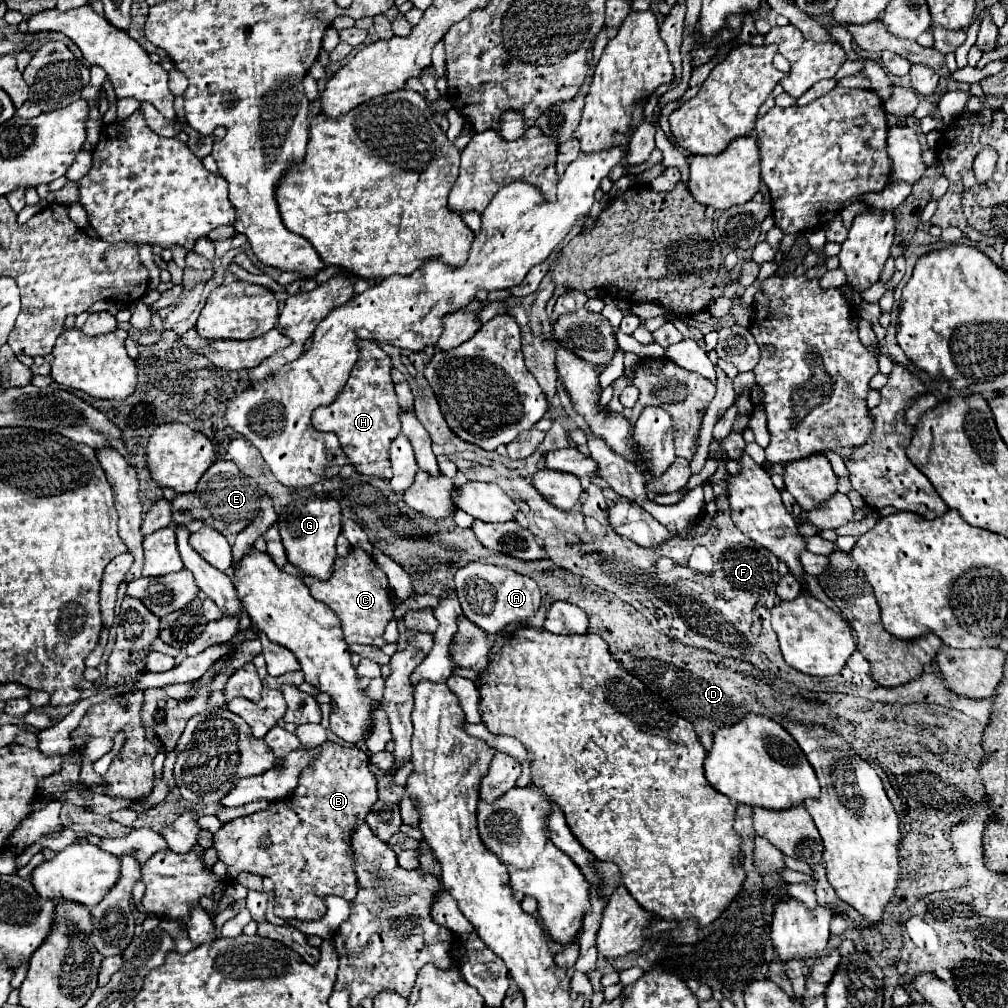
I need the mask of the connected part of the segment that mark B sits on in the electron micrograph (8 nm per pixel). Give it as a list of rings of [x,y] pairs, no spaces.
[[[323,742],[321,754],[313,762],[311,770],[299,774],[299,784],[295,794],[285,800],[271,804],[267,810],[235,818],[229,824],[223,824],[213,834],[213,846],[219,858],[227,864],[227,877],[234,880],[239,872],[253,872],[259,876],[271,878],[275,884],[275,916],[297,918],[297,920],[317,920],[326,913],[323,896],[335,894],[345,900],[357,896],[357,874],[353,870],[355,856],[351,850],[351,834],[357,822],[367,818],[371,806],[377,802],[377,778],[369,770],[369,756],[355,744],[335,744]]]

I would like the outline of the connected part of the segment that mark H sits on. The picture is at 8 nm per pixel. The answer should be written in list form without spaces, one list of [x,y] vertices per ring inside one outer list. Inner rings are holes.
[[[359,340],[359,360],[357,366],[351,370],[347,384],[343,386],[343,390],[337,394],[337,398],[327,404],[327,406],[319,406],[313,412],[313,426],[321,432],[337,432],[339,434],[339,442],[349,458],[349,462],[363,474],[371,474],[377,478],[391,478],[391,464],[389,464],[389,444],[397,438],[397,434],[401,432],[401,422],[399,422],[399,402],[397,402],[397,394],[391,382],[391,360],[389,356],[371,340]]]

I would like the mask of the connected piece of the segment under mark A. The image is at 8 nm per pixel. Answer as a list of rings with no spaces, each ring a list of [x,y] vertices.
[[[471,562],[457,570],[453,582],[455,582],[455,592],[461,602],[463,614],[471,622],[481,626],[487,634],[501,634],[515,620],[531,618],[541,606],[537,582],[507,568]]]

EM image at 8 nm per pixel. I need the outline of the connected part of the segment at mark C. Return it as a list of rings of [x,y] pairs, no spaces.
[[[355,548],[349,552],[349,556],[335,558],[333,572],[327,580],[303,576],[303,582],[309,586],[315,600],[327,604],[337,614],[347,644],[371,644],[385,632],[385,626],[391,620],[393,612],[393,594],[387,576],[367,552]]]

